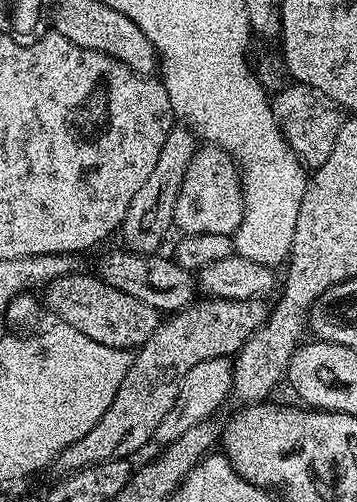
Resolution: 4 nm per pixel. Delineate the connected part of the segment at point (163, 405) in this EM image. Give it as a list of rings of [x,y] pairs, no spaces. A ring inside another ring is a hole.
[[[200,298],[181,312],[173,312],[161,319],[160,325],[150,334],[150,338],[140,348],[135,349],[130,370],[114,394],[114,402],[94,422],[90,434],[84,434],[55,458],[57,473],[77,472],[86,466],[111,460],[128,460],[135,452],[140,452],[153,443],[158,422],[174,406],[180,392],[182,378],[186,378],[190,366],[206,362],[219,356],[235,357],[248,337],[259,330],[270,313],[269,305],[259,300],[213,300]]]

